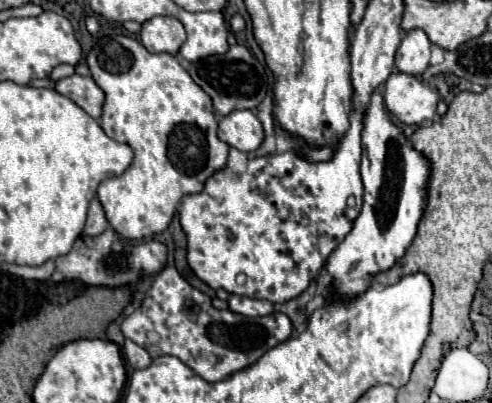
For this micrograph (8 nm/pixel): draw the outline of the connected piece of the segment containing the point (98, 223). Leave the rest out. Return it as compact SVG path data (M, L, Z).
M93 199L91 205L89 205L89 213L87 213L87 223L85 223L83 235L95 237L95 235L101 235L101 231L105 231L107 227L109 227L109 223L105 219L103 207L101 207L101 203L97 199Z

